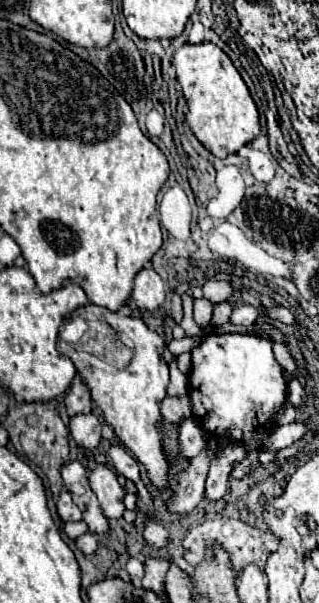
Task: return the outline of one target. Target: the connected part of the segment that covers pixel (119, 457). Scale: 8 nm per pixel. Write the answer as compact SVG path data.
M113 445L113 447L109 449L109 455L111 455L111 459L113 459L115 469L117 469L125 479L131 479L133 483L137 483L137 481L141 479L141 465L139 465L139 461L137 461L127 449L123 449L121 445Z

